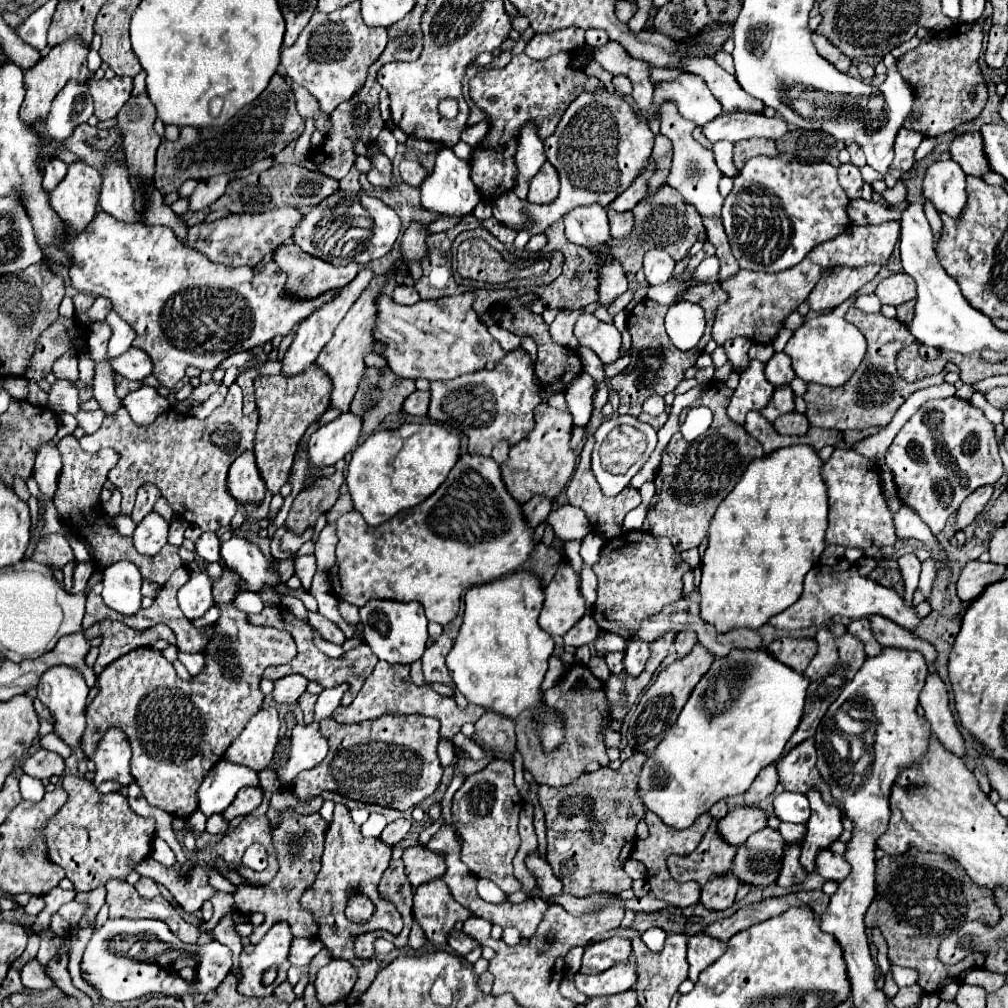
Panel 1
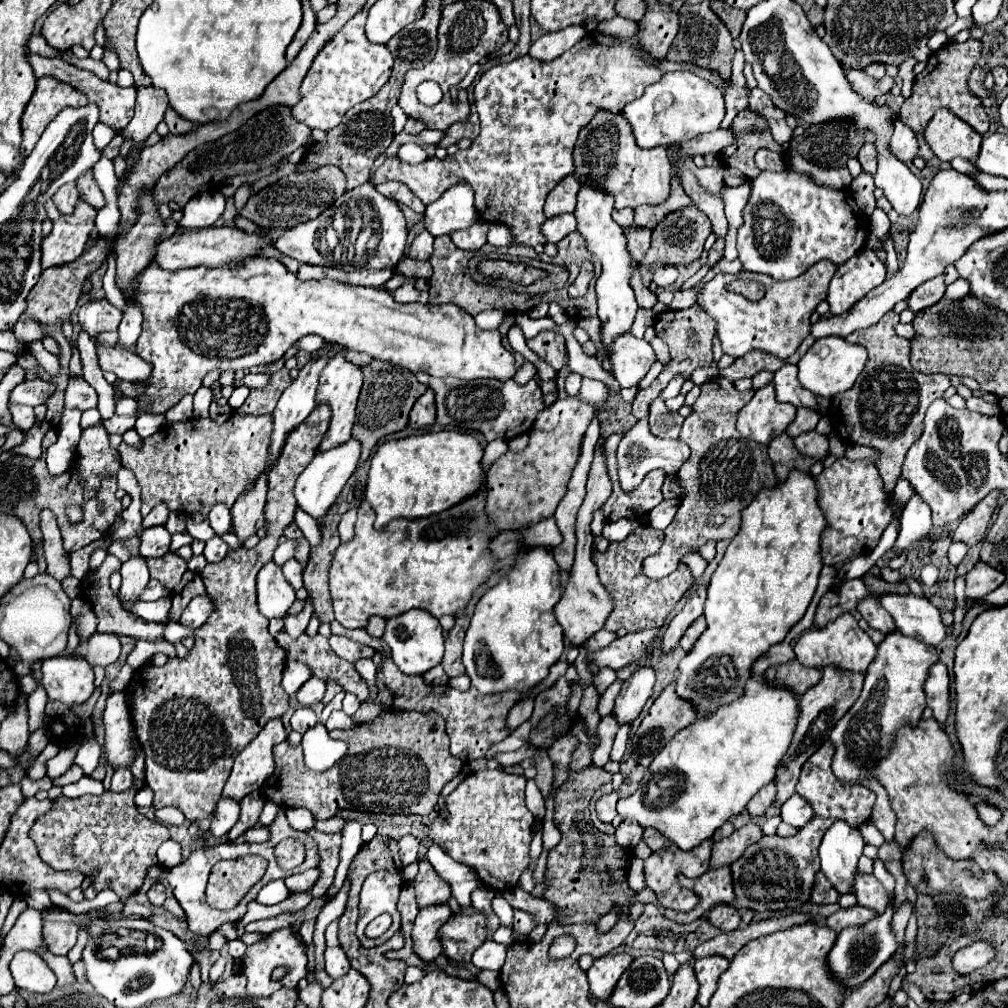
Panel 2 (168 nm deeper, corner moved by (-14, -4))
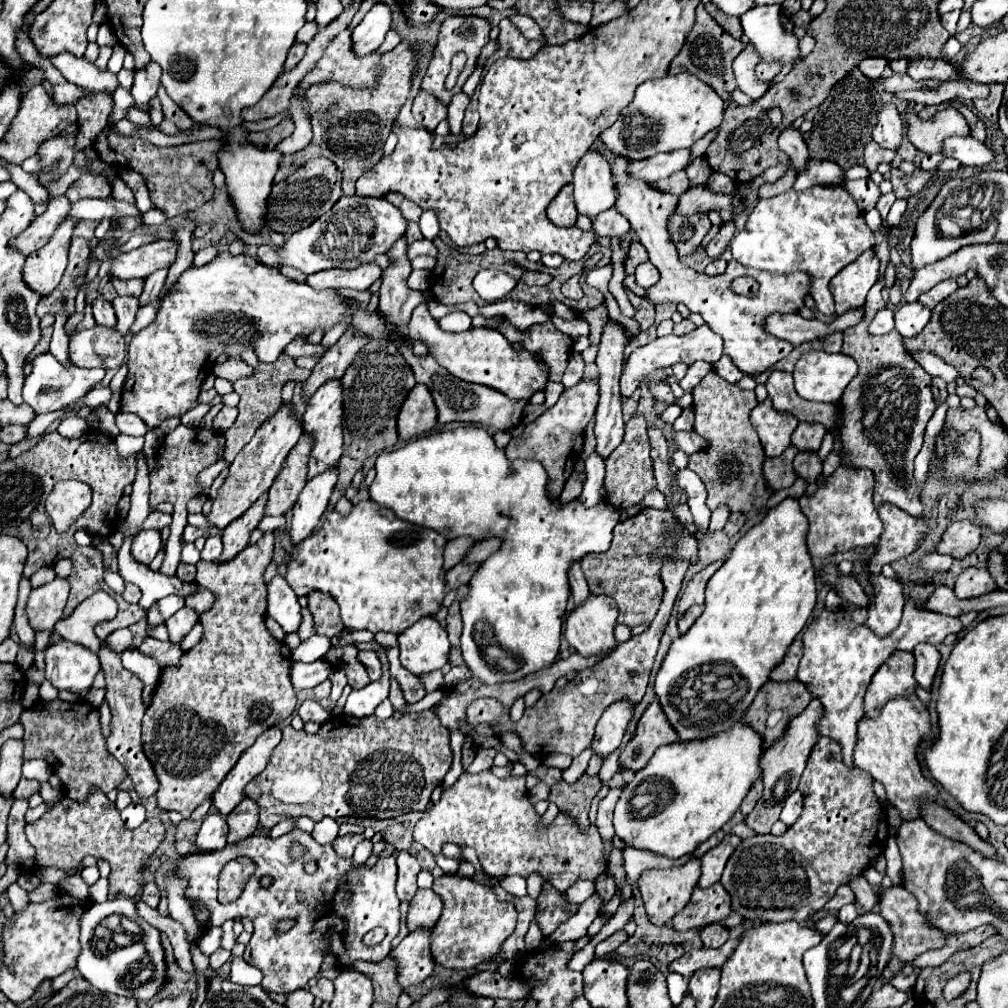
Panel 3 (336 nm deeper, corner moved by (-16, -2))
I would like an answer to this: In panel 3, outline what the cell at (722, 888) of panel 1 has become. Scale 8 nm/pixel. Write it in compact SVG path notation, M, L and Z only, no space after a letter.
M714 923L712 927L704 927L700 931L700 939L702 939L702 945L704 947L720 947L726 943L728 939L728 929L724 929L720 923Z

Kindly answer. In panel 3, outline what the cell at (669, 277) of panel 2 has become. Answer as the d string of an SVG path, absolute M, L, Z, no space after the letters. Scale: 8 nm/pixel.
M640 263L638 267L636 267L636 273L634 273L634 277L636 277L636 283L640 285L640 287L644 287L644 289L648 289L648 287L652 287L654 283L656 283L656 279L660 279L660 275L656 273L656 267L652 267L652 263Z

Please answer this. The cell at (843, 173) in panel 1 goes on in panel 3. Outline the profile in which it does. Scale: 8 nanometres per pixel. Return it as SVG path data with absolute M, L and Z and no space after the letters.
M868 177L868 179L858 179L858 181L846 181L846 191L856 199L860 211L870 211L876 207L880 199L880 187Z

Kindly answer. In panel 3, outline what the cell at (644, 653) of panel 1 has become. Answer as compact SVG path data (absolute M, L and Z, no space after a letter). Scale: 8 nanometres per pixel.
M614 703L612 707L608 707L608 711L604 711L596 725L594 741L590 745L594 755L606 759L620 747L622 737L626 733L626 725L632 719L632 711L634 707L630 703Z

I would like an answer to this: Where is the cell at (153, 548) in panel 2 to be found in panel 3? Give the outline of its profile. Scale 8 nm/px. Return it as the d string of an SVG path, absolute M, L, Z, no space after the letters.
M140 531L134 541L132 541L132 557L138 561L138 563L144 563L148 565L156 553L160 551L162 547L162 539L160 539L160 533L158 531Z

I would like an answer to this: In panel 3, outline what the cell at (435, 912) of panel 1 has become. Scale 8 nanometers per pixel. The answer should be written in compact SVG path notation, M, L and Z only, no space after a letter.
M416 931L416 935L408 935L398 947L390 951L390 957L396 961L398 983L402 989L418 985L432 975L434 963L432 955L428 955L428 943L430 931Z

